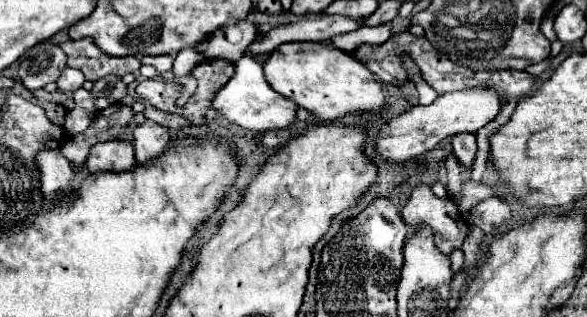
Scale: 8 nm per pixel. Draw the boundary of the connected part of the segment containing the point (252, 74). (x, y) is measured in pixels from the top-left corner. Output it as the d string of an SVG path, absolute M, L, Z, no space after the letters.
M250 55L240 57L234 63L234 77L216 93L212 105L216 111L220 111L228 121L250 129L250 131L270 131L270 129L284 129L294 123L298 105L278 91L272 89L272 85L264 77L264 67L260 61L256 61Z

